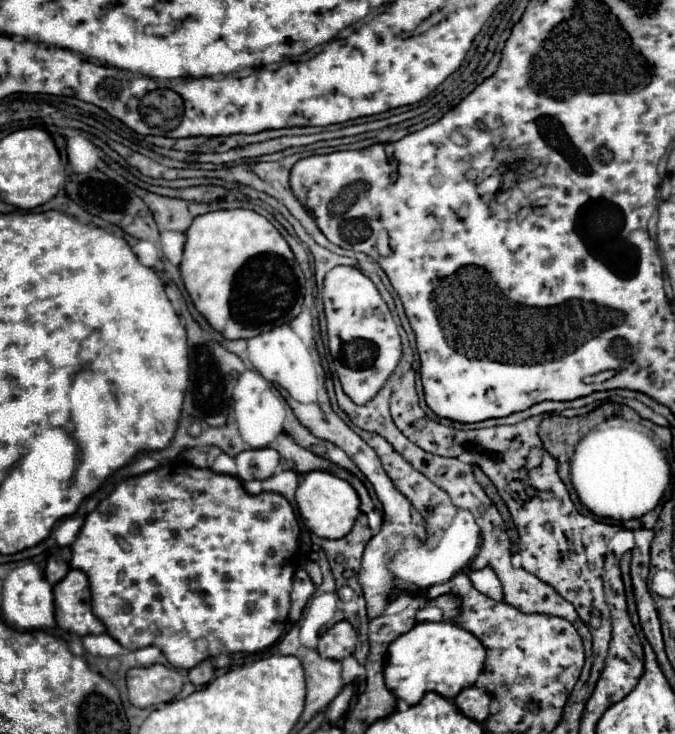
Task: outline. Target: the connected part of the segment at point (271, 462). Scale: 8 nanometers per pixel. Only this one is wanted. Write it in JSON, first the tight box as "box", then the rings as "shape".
{"box":[236,448,280,480],"shape":[[[272,448],[246,450],[236,456],[240,480],[266,480],[278,470],[280,456]]]}

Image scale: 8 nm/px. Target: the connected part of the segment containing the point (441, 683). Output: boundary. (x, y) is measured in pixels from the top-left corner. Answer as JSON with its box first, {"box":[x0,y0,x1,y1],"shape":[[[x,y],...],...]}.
{"box":[384,622,486,706],"shape":[[[420,622],[390,644],[384,682],[408,706],[418,704],[426,692],[436,692],[452,700],[460,690],[476,682],[484,666],[484,656],[486,652],[480,640],[462,626],[454,622]]]}

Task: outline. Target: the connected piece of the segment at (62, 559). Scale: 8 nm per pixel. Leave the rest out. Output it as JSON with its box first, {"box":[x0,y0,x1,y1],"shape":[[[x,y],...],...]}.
{"box":[46,548,70,586],"shape":[[[60,548],[54,556],[48,558],[46,580],[54,586],[68,574],[68,570],[70,570],[70,548]]]}

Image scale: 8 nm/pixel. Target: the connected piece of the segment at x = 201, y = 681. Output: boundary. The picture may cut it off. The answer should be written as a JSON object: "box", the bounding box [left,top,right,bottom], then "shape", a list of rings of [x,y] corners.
{"box":[188,660,216,686],"shape":[[[204,660],[202,664],[198,664],[192,670],[188,670],[188,678],[196,686],[206,686],[208,682],[212,682],[214,672],[216,672],[214,670],[214,662],[212,660]]]}

